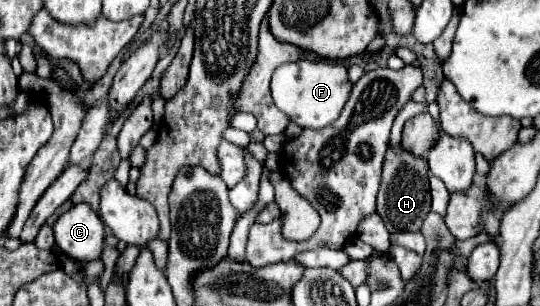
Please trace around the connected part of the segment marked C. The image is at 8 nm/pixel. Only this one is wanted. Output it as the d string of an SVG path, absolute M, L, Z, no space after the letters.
M80 203L68 209L54 223L58 247L78 261L100 259L104 251L104 223L90 205Z

